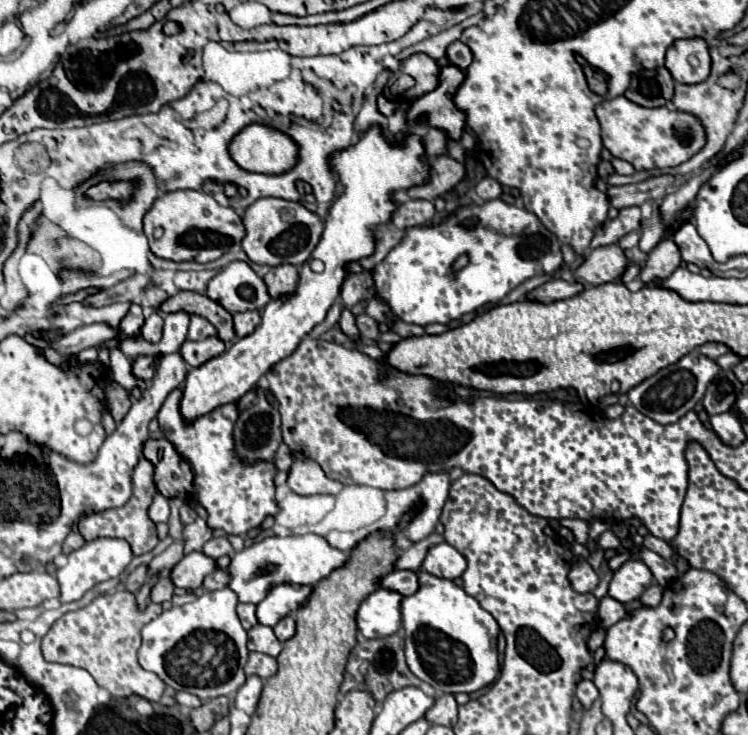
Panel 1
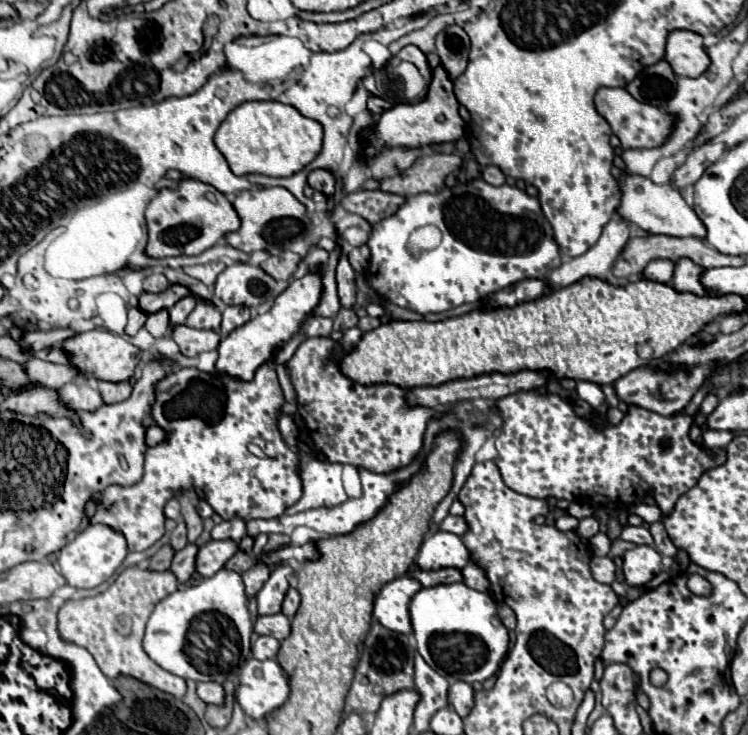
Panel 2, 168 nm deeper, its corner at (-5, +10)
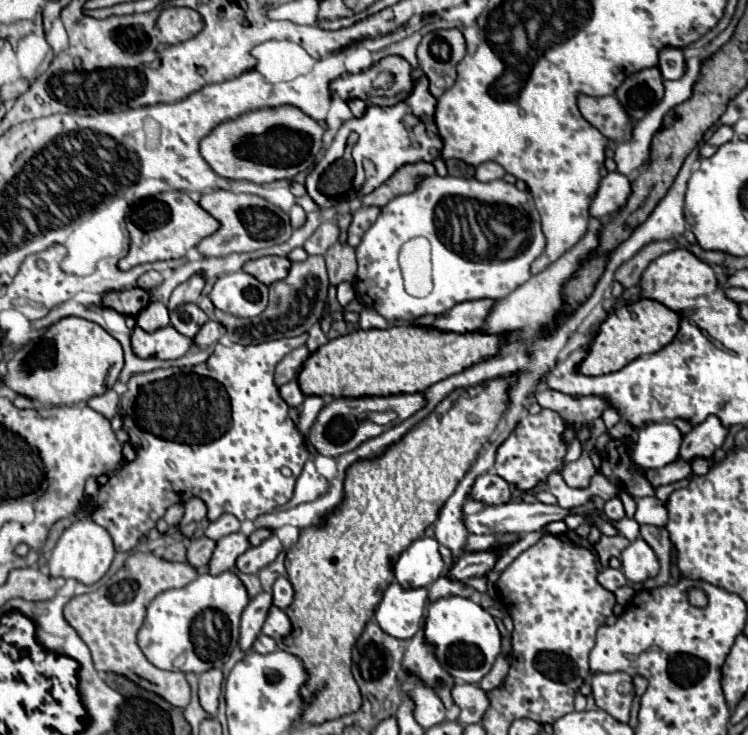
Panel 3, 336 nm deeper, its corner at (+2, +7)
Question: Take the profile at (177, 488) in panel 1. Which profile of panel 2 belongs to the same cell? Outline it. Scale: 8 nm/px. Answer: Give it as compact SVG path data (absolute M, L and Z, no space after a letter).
M149 426L147 428L147 434L145 434L145 444L147 446L155 446L155 444L159 444L163 440L165 440L165 432L159 426Z

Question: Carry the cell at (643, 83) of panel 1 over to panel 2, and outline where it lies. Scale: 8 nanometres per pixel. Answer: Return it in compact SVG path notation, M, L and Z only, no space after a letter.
M661 60L653 66L647 66L633 82L629 82L627 92L643 104L661 108L675 94L675 72L665 60Z

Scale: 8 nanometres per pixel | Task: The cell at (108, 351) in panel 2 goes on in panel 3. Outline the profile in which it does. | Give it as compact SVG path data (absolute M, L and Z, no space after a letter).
M66 317L52 325L38 341L30 341L10 357L4 385L38 403L74 405L112 389L122 367L122 347L112 335L92 321Z

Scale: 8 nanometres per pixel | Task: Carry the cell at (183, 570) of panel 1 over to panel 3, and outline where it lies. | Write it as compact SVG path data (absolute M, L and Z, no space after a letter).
M232 533L232 535L216 541L216 549L208 563L210 575L218 575L222 571L232 569L236 563L236 557L240 557L240 553L244 553L248 547L250 547L248 537L242 533Z

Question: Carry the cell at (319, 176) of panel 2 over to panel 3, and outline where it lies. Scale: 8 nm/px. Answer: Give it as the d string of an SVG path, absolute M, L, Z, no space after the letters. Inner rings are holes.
M420 77L416 81L416 89L410 93L410 97L406 101L400 101L394 107L368 107L366 113L360 119L350 119L346 123L342 123L340 131L336 133L332 145L328 147L326 155L322 157L322 161L312 169L312 173L306 177L305 188L308 195L320 205L321 208L330 208L338 204L338 202L330 202L330 198L326 197L324 193L320 193L318 189L318 181L320 181L320 171L328 169L336 159L340 159L344 155L344 145L348 139L350 131L358 133L358 141L352 149L352 159L356 163L356 175L352 179L352 189L356 195L366 195L372 189L376 189L378 185L382 185L386 179L390 179L402 165L408 163L418 163L418 161L434 161L440 157L444 141L438 133L436 121L434 121L434 113L436 113L436 97L432 97L432 93L428 91L428 77ZM404 115L414 115L418 117L418 125L412 127L412 131L406 129L406 125L402 123ZM426 117L426 119L424 119ZM364 161L372 161L376 165L376 175L368 177L364 171Z

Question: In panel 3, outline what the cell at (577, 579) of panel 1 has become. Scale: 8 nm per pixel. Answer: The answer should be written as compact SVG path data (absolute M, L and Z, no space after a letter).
M606 567L598 573L598 583L608 589L608 591L614 591L618 587L624 587L628 583L628 579L624 579L624 573L620 569L612 569L612 567Z

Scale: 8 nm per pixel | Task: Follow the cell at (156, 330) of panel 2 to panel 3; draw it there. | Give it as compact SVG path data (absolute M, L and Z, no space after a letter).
M152 301L146 309L142 309L138 315L136 315L136 325L148 333L160 329L160 327L166 327L170 323L168 319L168 309L164 303L160 301Z

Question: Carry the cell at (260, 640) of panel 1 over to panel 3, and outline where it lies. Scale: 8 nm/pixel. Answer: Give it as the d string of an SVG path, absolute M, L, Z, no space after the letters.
M272 607L270 613L268 613L268 619L266 619L264 627L262 627L262 633L268 635L268 637L272 637L274 641L278 641L278 639L286 637L286 635L290 633L290 629L292 629L292 627L290 627L288 615L286 615L282 609Z

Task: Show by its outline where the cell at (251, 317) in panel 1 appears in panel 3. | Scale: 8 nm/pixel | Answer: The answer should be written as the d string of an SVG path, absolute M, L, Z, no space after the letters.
M208 321L200 333L194 337L194 345L196 347L208 347L208 345L216 345L218 339L226 333L224 325L220 325L218 321Z

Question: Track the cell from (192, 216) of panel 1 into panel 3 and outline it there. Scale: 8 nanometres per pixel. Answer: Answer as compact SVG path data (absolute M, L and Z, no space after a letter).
M164 191L152 199L138 203L130 211L126 227L130 231L132 245L130 245L128 255L118 261L120 269L132 269L140 263L150 263L150 261L180 259L186 255L186 251L194 249L204 237L218 231L220 223L206 209L202 209L194 199L190 199L186 193Z

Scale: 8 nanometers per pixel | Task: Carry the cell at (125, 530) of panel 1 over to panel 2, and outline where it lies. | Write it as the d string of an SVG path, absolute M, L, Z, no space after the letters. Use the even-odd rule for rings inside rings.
M275 354L255 372L251 382L239 382L239 378L227 378L227 374L205 374L195 378L195 368L181 368L167 374L157 382L155 402L151 406L151 418L165 430L165 440L157 446L148 447L145 472L135 486L107 486L107 490L103 490L101 504L97 504L91 524L99 522L111 526L115 532L125 536L131 552L143 552L165 534L163 506L179 490L193 490L199 498L207 500L223 520L281 516L285 508L293 506L301 498L301 458L285 444L277 428L283 402L283 390L275 374ZM249 444L259 446L263 456L255 456L249 450Z

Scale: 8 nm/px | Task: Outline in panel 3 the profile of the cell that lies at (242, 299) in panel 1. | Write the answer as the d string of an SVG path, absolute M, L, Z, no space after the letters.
M228 273L218 277L210 291L210 299L220 311L238 317L254 317L268 305L268 287L250 273Z

